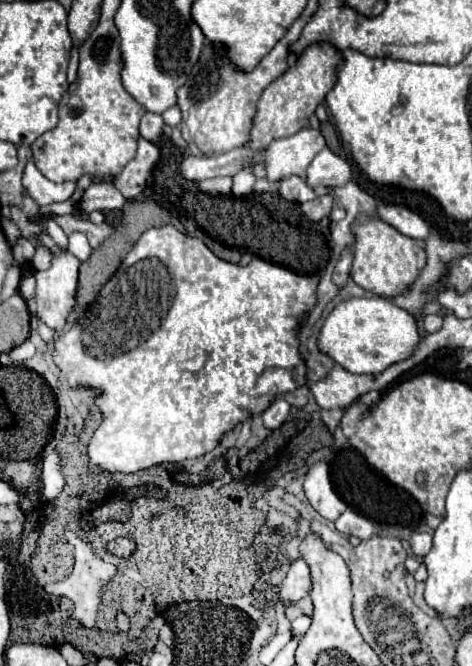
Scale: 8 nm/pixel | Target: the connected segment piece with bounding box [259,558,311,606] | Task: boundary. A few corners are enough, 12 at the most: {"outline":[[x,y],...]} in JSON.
{"outline":[[299,558],[281,586],[267,586],[261,604],[295,604],[311,592],[307,564]]}

